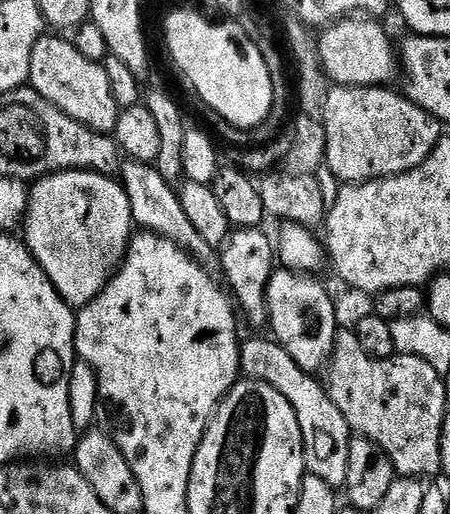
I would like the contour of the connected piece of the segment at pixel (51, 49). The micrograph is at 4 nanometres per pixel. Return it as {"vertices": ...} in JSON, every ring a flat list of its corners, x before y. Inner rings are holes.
{"vertices":[[43,36,36,40,36,44,32,48,29,85,44,100,48,100,56,108,60,108,60,112,64,112,72,120,84,124,92,132,113,135,118,123,120,108,116,104,116,96,112,96,112,84,108,84,108,72,105,65,88,60,85,56,80,56,80,52,75,48,73,41,66,39,65,42,62,39,65,37,54,37,58,38]]}

